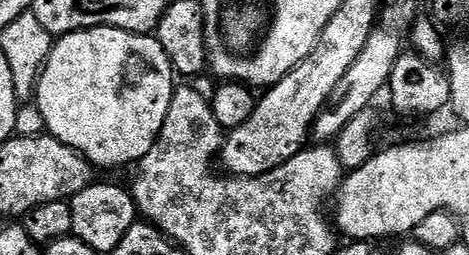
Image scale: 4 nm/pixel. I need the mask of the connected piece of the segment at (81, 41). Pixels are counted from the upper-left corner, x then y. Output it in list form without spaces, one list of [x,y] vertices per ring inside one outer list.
[[[91,27],[54,40],[33,99],[44,117],[46,134],[78,151],[96,169],[127,167],[138,164],[153,149],[176,86],[175,69],[154,34],[134,35],[116,27]]]

